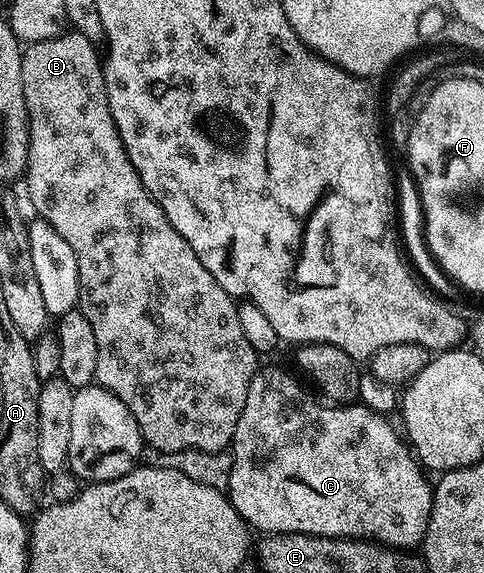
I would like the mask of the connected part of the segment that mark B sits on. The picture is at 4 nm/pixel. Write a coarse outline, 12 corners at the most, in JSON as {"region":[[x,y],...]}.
{"region":[[97,45],[23,49],[28,200],[95,383],[223,452],[258,353],[142,186]]}

